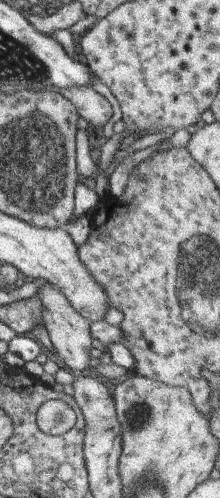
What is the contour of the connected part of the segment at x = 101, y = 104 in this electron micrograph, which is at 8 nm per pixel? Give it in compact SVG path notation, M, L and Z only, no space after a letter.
M71 87L59 93L73 103L78 116L91 126L101 128L111 116L109 102L91 87Z

